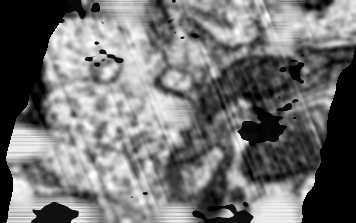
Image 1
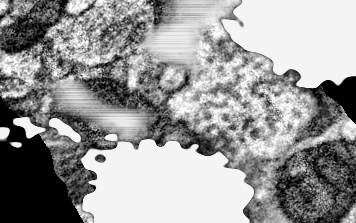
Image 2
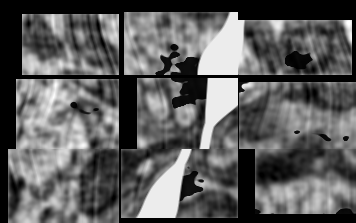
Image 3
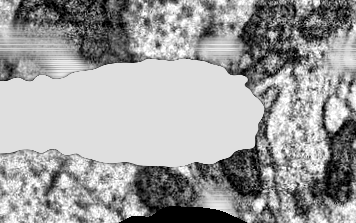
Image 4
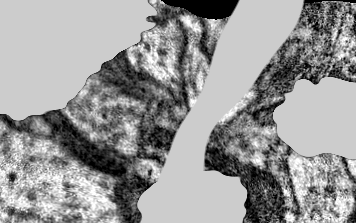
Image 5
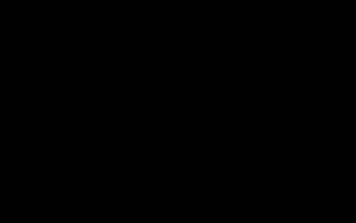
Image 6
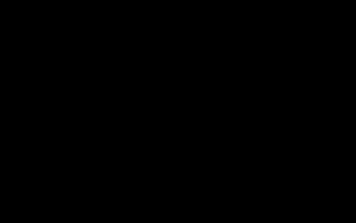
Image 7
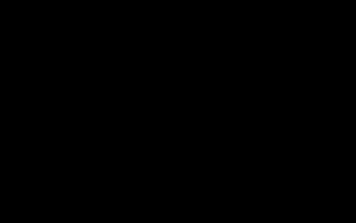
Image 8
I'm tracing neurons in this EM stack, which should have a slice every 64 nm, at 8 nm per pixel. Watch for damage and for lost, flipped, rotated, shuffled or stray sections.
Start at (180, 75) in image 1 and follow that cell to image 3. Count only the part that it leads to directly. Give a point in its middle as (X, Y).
(157, 103)

